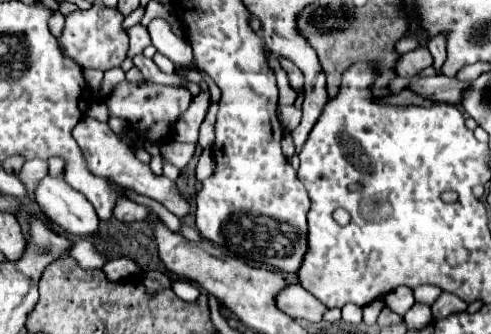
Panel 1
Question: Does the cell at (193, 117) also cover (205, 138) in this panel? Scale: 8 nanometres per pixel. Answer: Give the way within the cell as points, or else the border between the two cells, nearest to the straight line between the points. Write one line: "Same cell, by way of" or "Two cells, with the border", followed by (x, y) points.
Two cells, with the border (197, 143), (199, 129), (201, 123), (203, 123), (203, 121), (205, 120), (205, 115), (207, 114), (210, 102)

